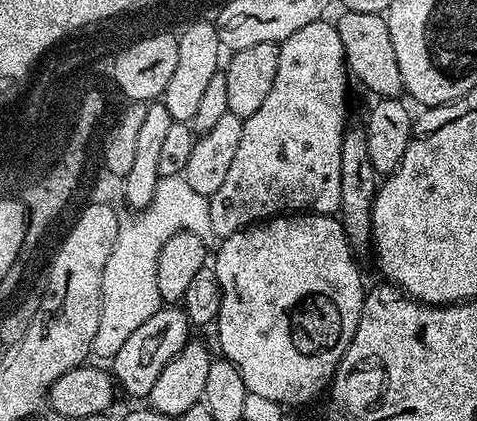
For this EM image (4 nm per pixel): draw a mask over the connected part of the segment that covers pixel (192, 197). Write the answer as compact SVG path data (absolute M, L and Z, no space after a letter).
M183 174L160 177L153 192L153 200L143 210L120 217L117 240L101 276L101 320L97 324L97 336L93 336L91 349L94 357L110 360L125 340L161 308L157 292L157 256L169 236L188 230L204 236L213 235L213 224L209 221L209 199L201 192L193 192Z

